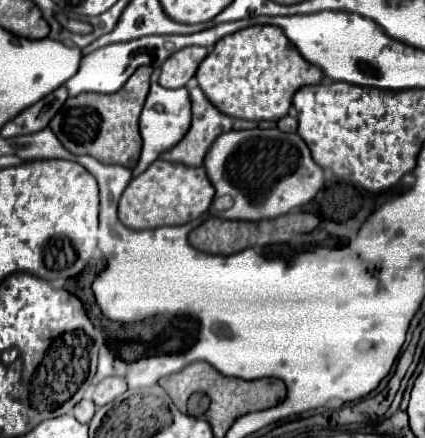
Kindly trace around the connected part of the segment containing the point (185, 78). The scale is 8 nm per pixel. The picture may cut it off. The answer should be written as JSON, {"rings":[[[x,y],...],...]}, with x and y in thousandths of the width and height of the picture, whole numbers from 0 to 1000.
{"rings":[[[433,107],[400,126],[386,148],[376,153],[376,180],[372,189],[391,203],[419,203],[433,199],[461,167],[471,139],[489,126],[485,107]]]}

